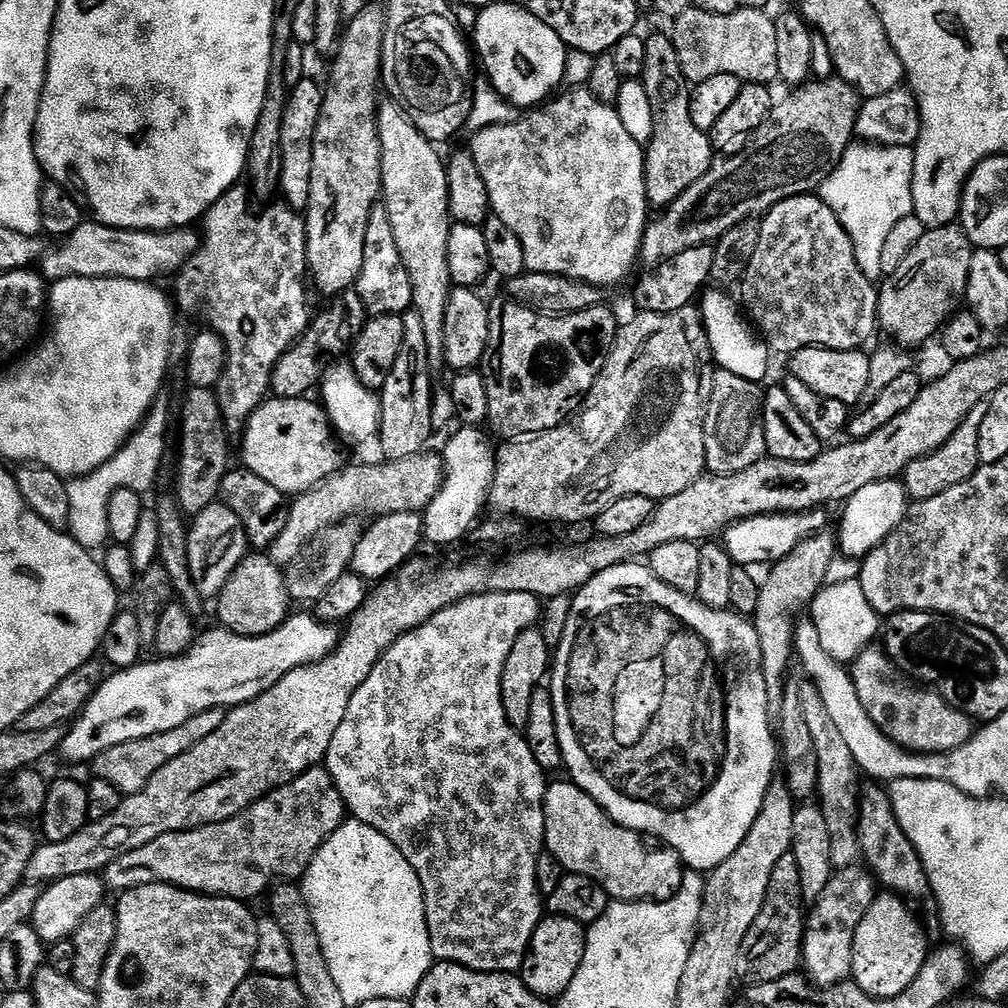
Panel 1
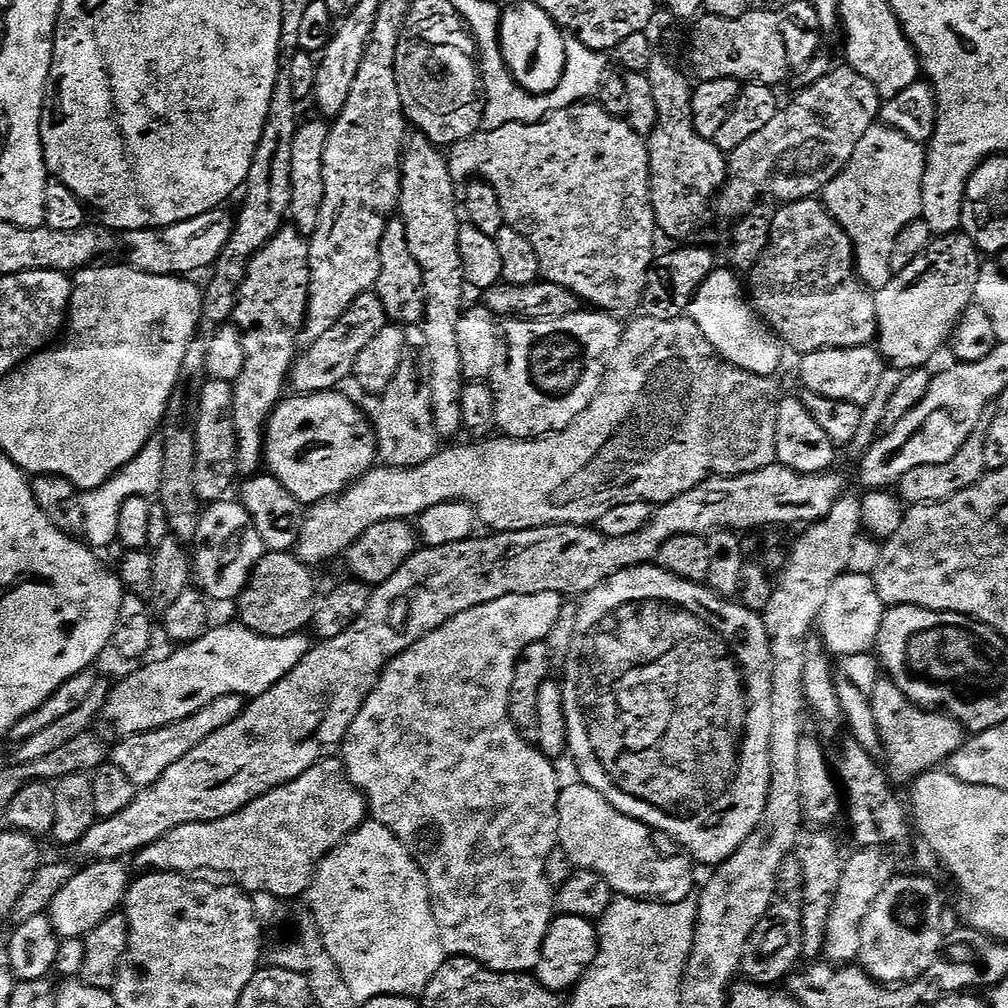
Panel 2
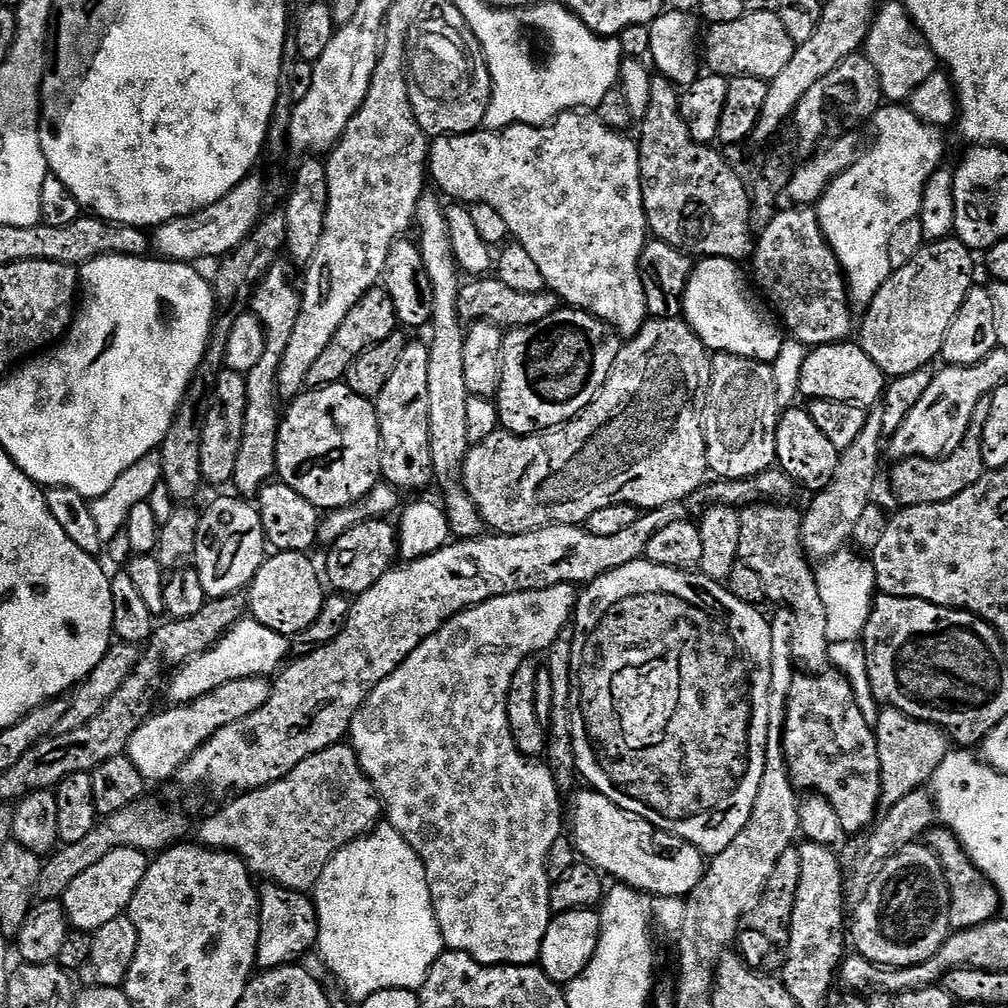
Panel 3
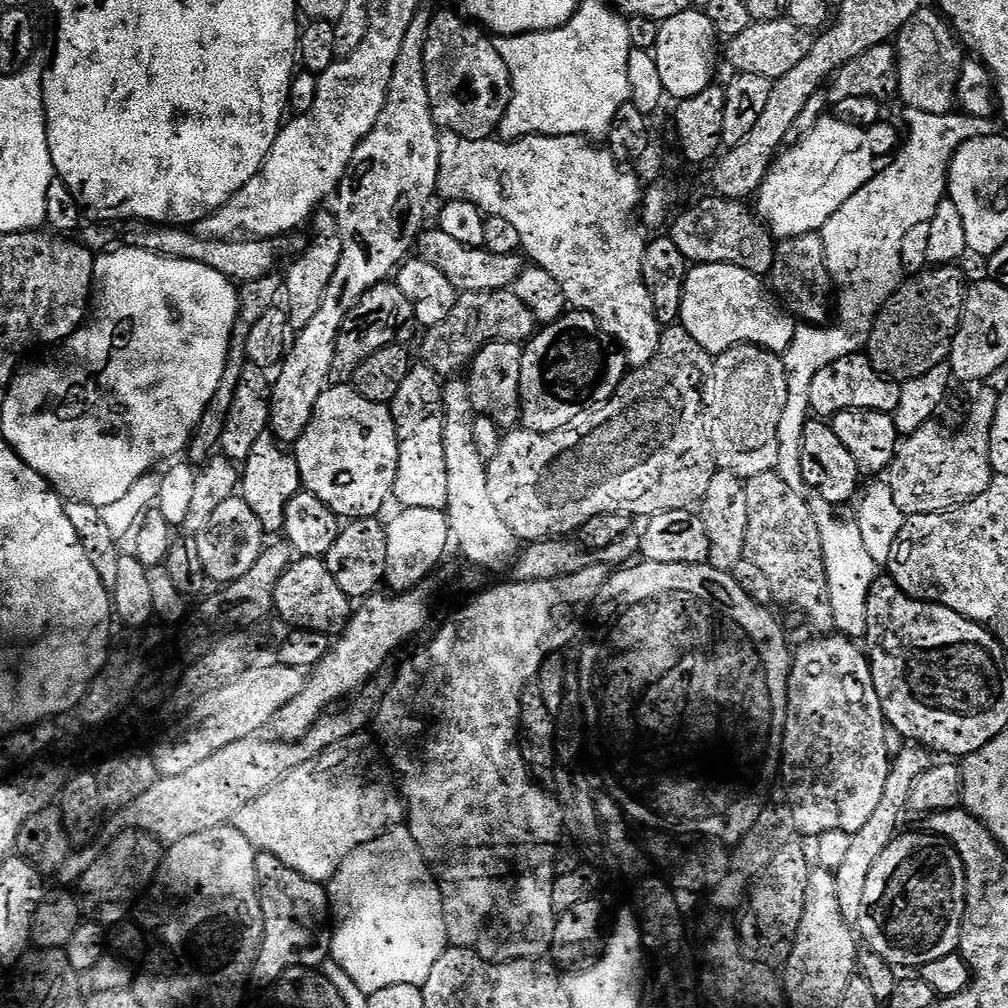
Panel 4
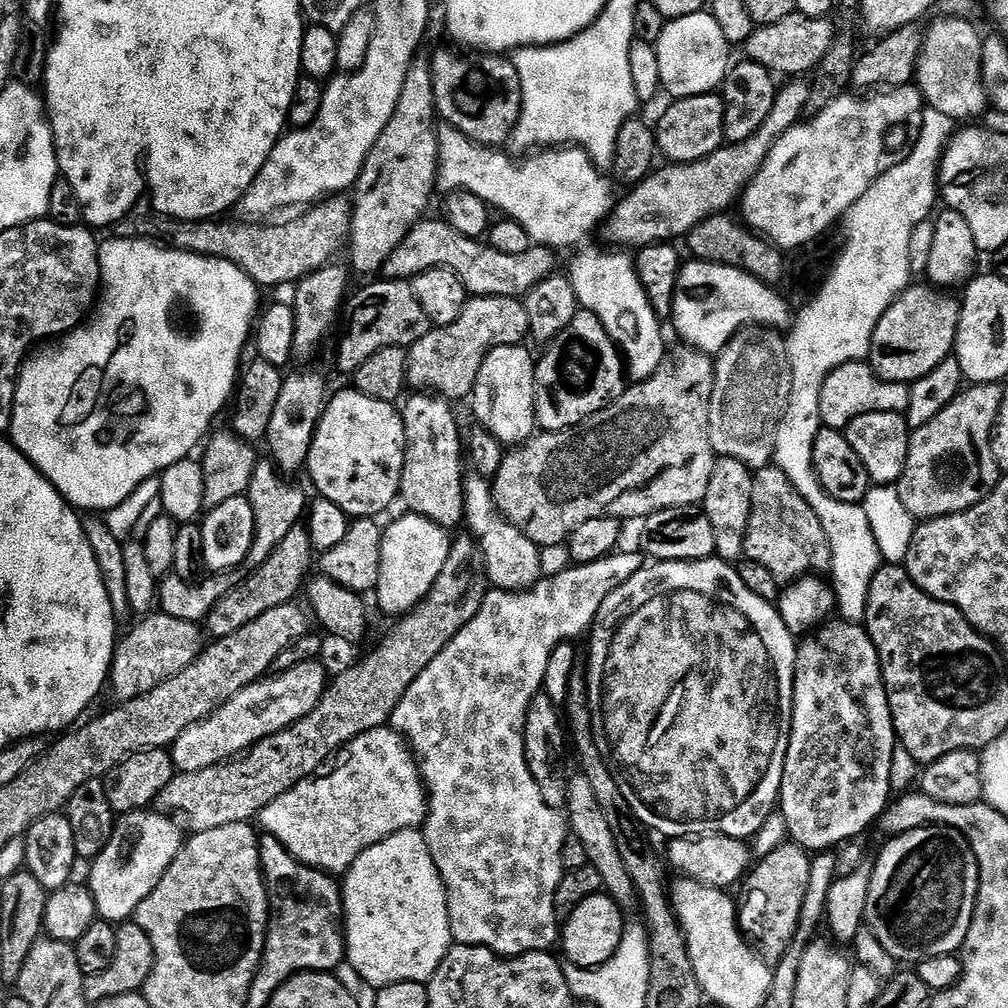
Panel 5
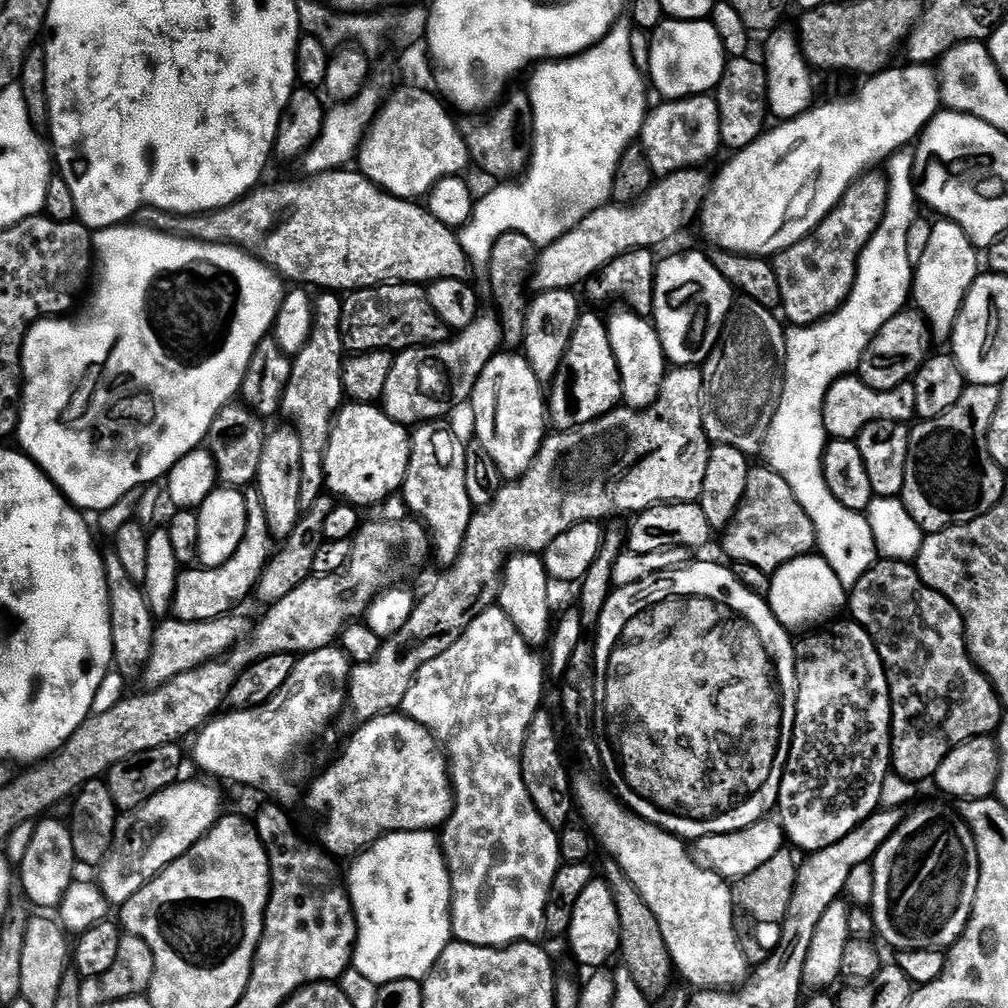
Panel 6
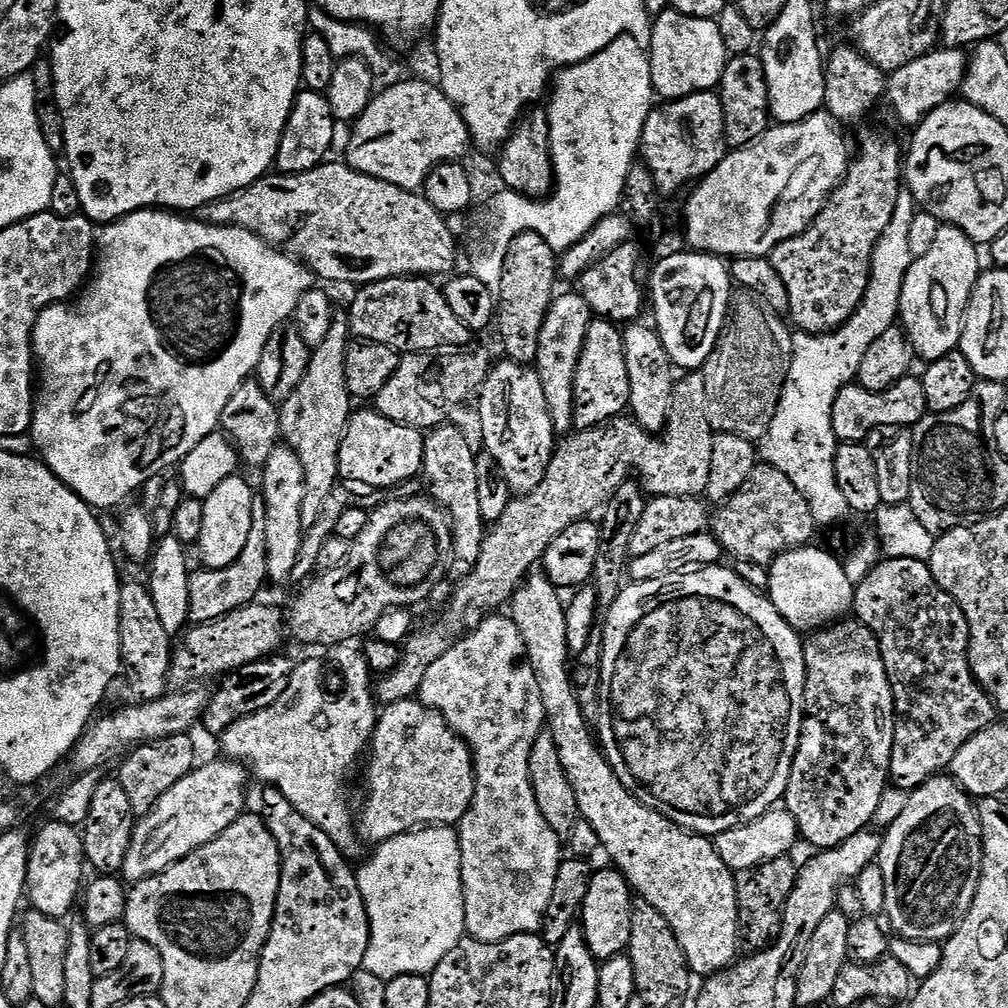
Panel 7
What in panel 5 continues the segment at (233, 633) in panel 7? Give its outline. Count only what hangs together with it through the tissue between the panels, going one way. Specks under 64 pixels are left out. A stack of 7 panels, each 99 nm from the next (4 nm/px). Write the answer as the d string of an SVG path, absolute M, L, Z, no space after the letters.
M161 612L145 615L140 624L136 625L117 643L116 653L109 672L110 688L116 694L116 700L123 702L150 693L162 682L168 681L175 674L197 659L206 647L206 639L197 623L186 622L185 619L173 618Z

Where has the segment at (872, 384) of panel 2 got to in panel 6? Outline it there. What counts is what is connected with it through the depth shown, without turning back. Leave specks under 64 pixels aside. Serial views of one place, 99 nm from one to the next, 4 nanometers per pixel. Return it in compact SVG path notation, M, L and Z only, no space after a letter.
M849 374L830 386L824 403L824 429L833 440L855 440L870 422L893 420L908 424L917 419L916 396L911 382L890 390L874 390L859 375Z

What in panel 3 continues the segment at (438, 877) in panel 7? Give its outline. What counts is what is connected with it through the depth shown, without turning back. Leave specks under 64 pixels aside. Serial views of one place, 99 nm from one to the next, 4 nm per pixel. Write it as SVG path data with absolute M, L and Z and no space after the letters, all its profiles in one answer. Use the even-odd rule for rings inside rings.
M381 823L367 836L356 840L356 852L364 852L356 864L348 864L348 868L344 868L344 856L334 853L314 889L316 913L318 918L324 916L324 936L318 934L316 948L325 966L340 979L349 998L356 1002L370 998L370 994L378 990L423 988L428 980L428 971L446 948L436 921L436 911L432 908L424 864L414 849L408 852L410 845L404 848L404 844L396 844L396 840L401 838L402 834L391 824ZM340 872L348 872L348 880L340 880Z

